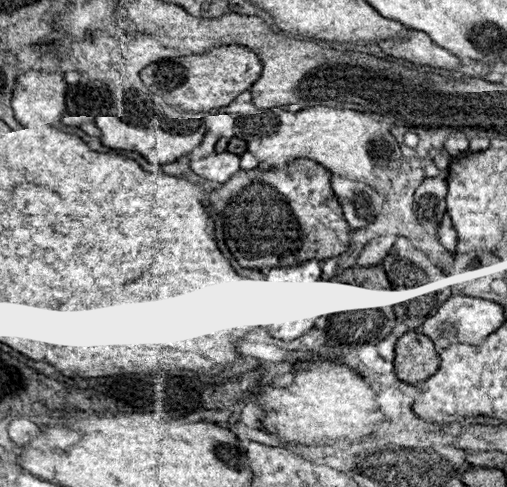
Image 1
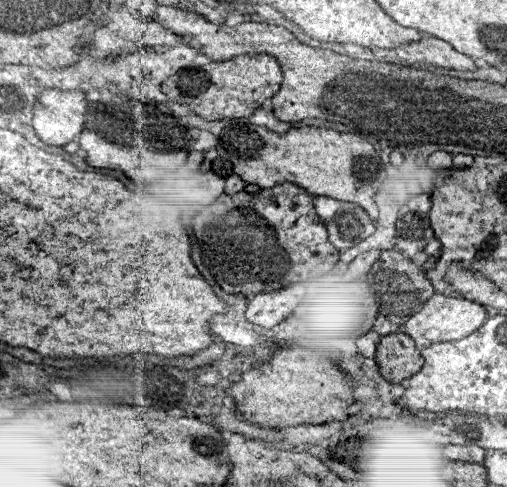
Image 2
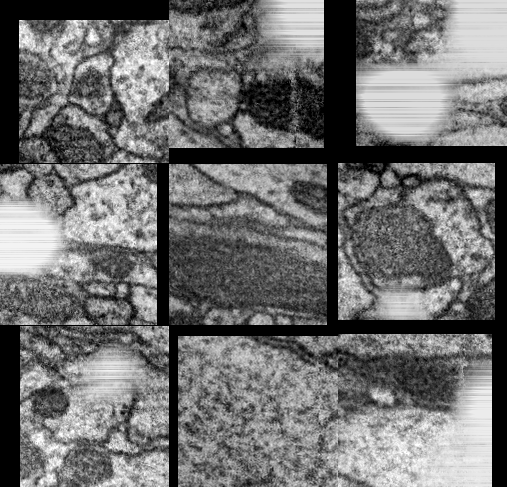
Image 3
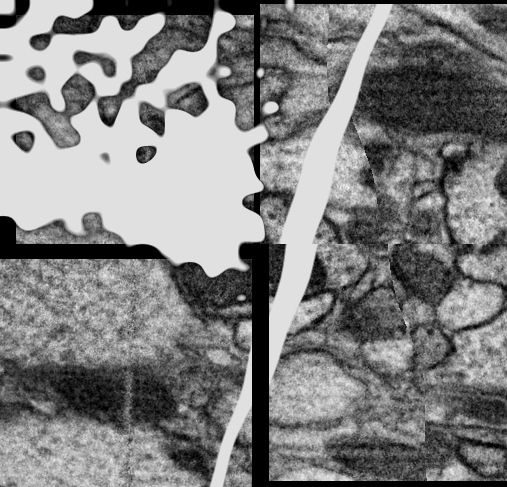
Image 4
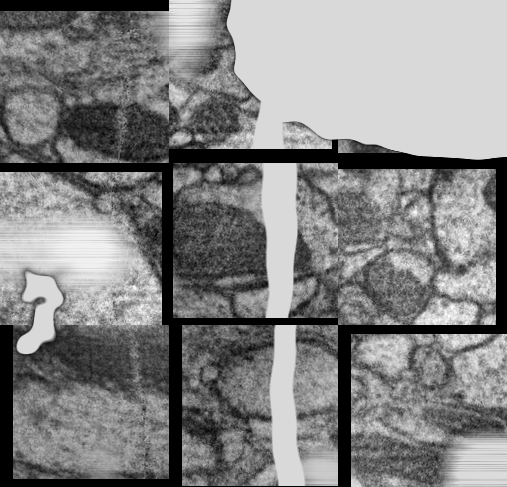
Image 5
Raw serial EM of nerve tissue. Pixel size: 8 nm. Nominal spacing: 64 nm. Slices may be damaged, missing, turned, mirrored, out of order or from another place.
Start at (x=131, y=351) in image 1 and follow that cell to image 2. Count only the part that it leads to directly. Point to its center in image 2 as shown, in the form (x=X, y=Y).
(x=68, y=263)

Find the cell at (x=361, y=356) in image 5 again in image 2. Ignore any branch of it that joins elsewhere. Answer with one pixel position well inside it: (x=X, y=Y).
(x=368, y=344)

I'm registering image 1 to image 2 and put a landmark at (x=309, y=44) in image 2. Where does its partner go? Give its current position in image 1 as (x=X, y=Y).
(x=289, y=33)

